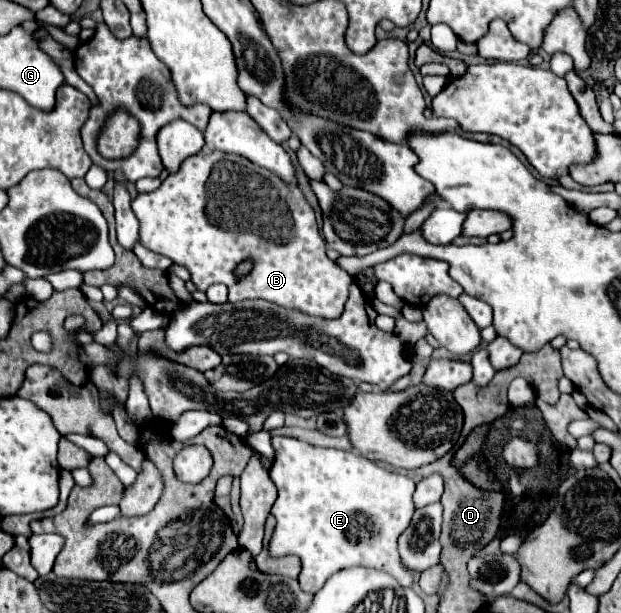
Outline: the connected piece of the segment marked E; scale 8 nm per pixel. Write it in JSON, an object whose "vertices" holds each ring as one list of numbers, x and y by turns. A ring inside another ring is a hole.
{"vertices":[[272,437,272,445,276,449,276,459,270,467,270,479,278,489,278,499,274,501,270,513,276,517,276,527,268,545,270,557,284,557,296,555,302,561,302,573,298,577,300,587,308,593,316,593,328,577,342,569,350,567,368,567,368,569,384,569,402,587,412,585,412,575,404,569,396,541,400,533,410,525,414,503,414,481,406,475,386,471,378,463,372,463,360,457,354,451,340,451,340,449,324,449,310,445,300,439,292,437],[364,517,368,521,370,535,364,535]]}

